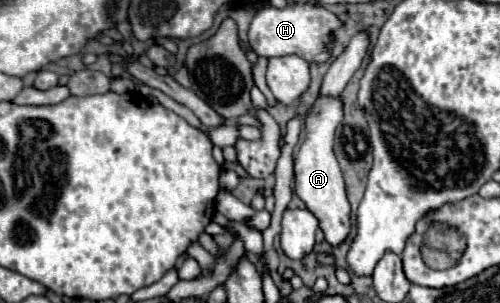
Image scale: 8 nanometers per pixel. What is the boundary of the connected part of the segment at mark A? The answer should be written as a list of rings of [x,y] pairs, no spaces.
[[[318,96],[312,108],[306,112],[304,128],[306,138],[294,158],[294,194],[306,204],[306,208],[318,218],[320,228],[330,246],[340,244],[350,232],[350,202],[346,202],[346,188],[340,166],[332,152],[334,132],[344,118],[344,104],[340,96]]]

